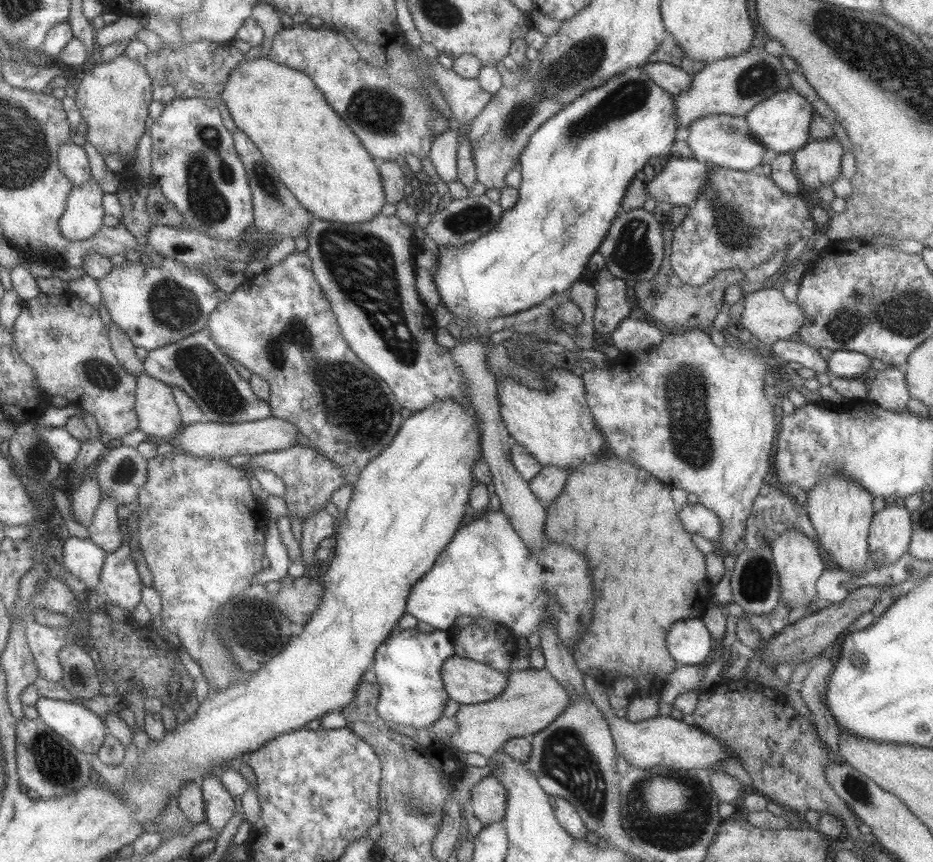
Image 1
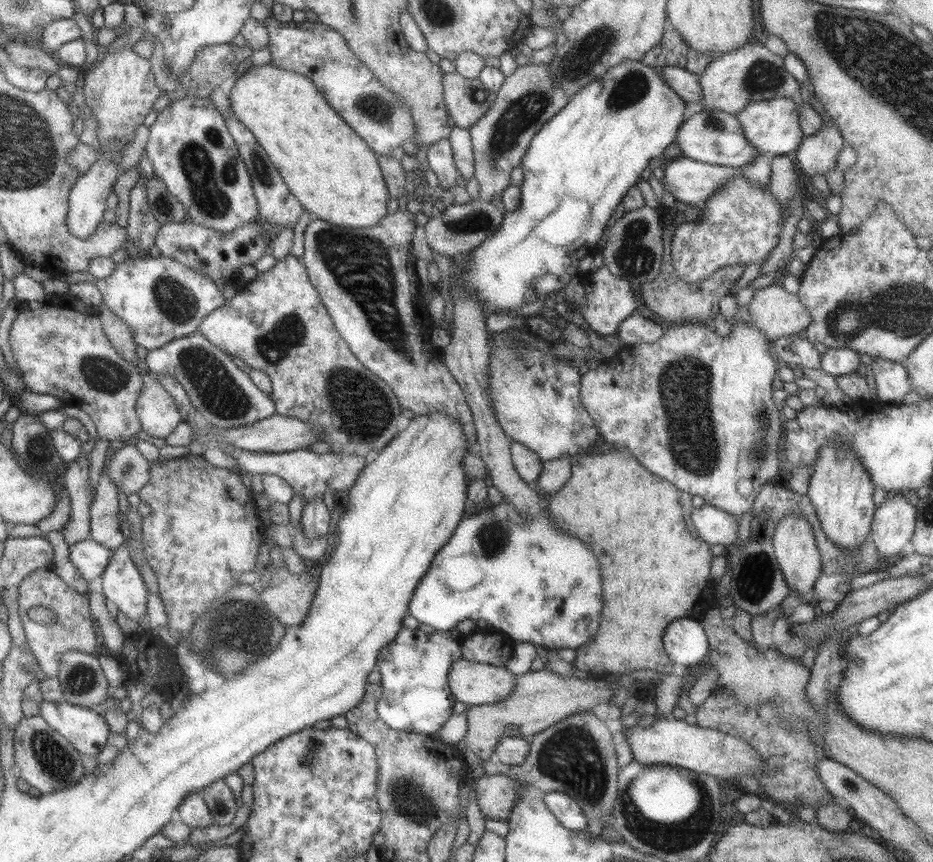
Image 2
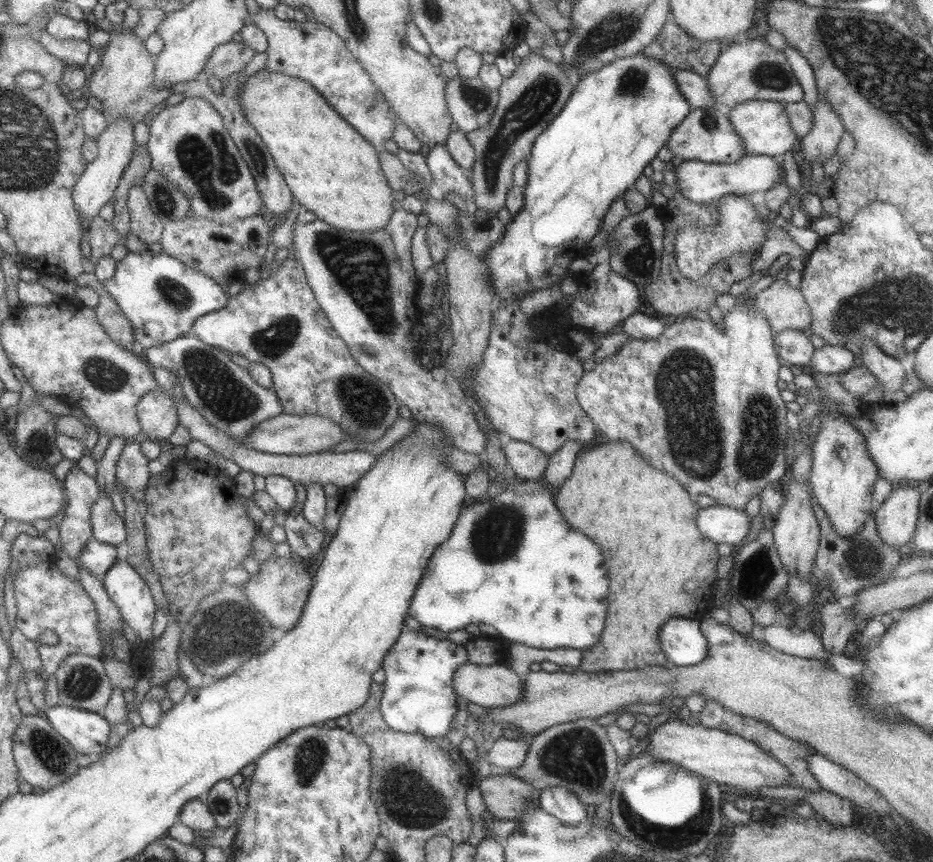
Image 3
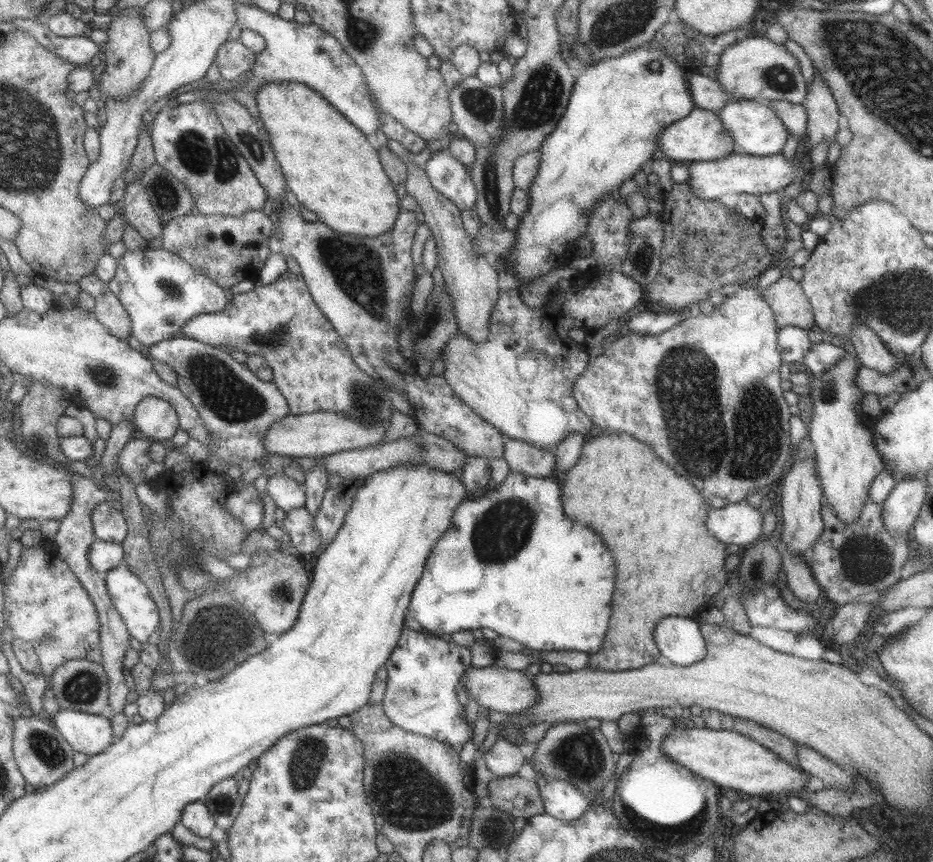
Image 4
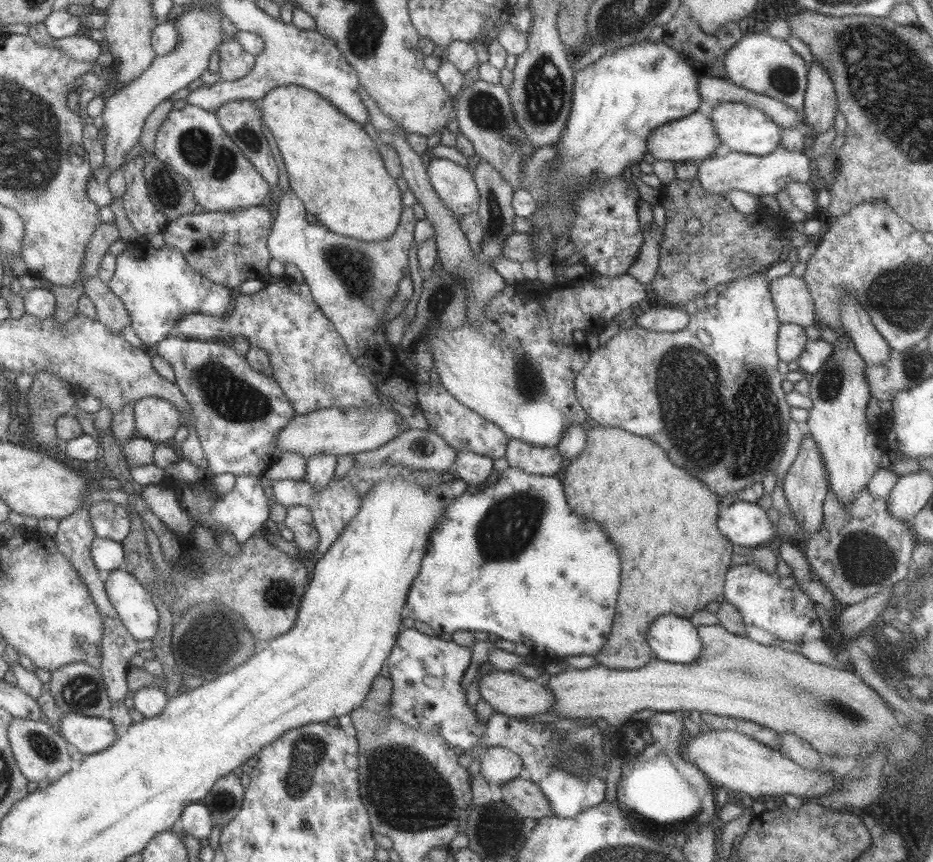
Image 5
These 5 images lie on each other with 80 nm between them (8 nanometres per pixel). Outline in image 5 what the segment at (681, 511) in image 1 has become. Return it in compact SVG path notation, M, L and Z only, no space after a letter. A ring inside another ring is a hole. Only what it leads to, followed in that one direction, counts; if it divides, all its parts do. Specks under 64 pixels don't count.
M742 500L733 501L727 507L720 506L717 513L717 531L737 550L768 544L777 529L771 525L757 503Z

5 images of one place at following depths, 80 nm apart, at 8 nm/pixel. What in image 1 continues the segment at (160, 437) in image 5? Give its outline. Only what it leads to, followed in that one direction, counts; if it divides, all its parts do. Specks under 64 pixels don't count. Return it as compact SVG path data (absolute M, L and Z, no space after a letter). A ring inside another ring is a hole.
M145 373L137 376L136 382L134 411L138 429L157 441L167 440L182 424L171 390Z

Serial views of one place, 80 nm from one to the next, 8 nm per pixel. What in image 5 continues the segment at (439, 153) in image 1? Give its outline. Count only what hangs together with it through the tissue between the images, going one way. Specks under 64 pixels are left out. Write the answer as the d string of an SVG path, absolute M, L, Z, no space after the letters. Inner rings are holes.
M433 157L428 162L426 173L433 190L458 222L464 214L477 210L479 195L472 179L472 169L445 158Z

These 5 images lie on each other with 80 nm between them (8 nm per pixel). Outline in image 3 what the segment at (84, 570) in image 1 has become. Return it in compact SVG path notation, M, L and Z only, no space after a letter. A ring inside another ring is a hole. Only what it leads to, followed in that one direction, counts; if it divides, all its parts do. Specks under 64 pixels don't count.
M89 538L77 553L78 564L89 574L102 579L109 567L117 560L115 547Z

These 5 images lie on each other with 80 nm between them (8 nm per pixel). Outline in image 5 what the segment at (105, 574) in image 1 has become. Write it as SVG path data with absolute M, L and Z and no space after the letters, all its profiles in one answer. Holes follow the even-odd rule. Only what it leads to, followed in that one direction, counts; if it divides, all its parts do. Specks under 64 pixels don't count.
M119 568L107 575L104 589L129 634L135 640L151 640L158 629L158 612L146 587Z

